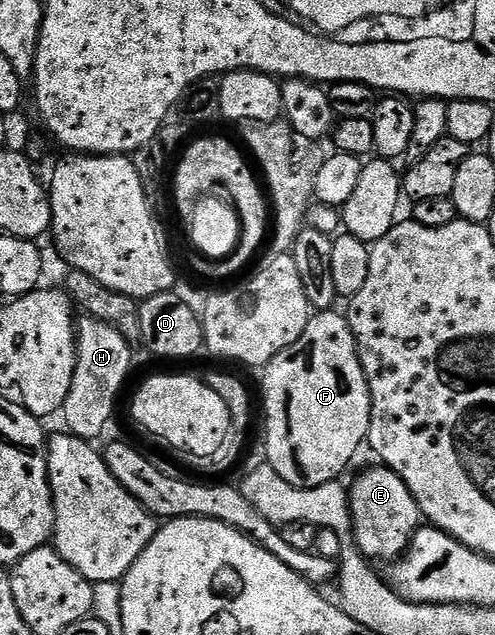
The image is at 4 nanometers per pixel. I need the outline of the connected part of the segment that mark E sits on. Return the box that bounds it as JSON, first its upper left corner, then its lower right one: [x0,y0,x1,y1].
[348,464,422,564]

